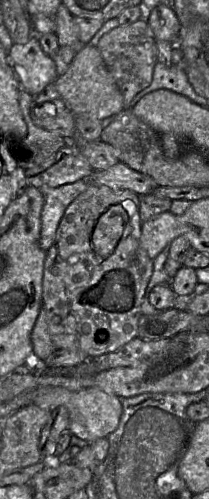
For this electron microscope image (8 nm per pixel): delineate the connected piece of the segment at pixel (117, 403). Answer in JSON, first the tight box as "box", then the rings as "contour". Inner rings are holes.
{"box":[32,387,123,443],"contour":[[[45,387],[35,391],[32,404],[52,412],[58,407],[65,407],[69,412],[69,431],[88,443],[100,438],[107,438],[114,432],[123,412],[121,399],[99,388],[70,391],[62,387]]]}

